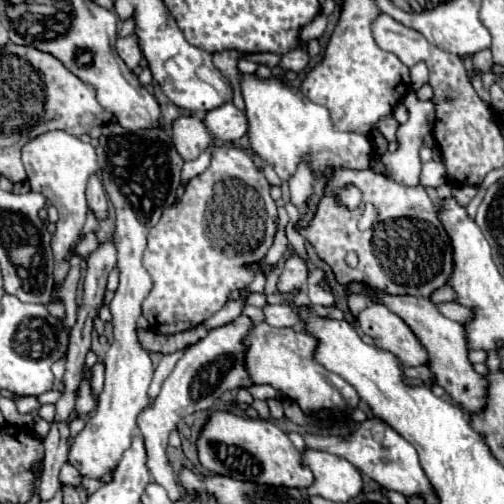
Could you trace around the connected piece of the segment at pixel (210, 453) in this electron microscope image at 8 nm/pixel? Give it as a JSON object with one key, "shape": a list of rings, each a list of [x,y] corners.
{"shape":[[[213,412],[199,436],[197,448],[203,468],[233,476],[235,480],[249,480],[255,484],[283,488],[309,488],[313,484],[313,472],[303,464],[301,454],[295,450],[289,436],[269,420],[253,420],[229,412]]]}

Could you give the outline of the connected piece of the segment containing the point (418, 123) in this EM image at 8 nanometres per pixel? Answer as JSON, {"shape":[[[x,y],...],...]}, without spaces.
{"shape":[[[409,92],[403,98],[403,104],[409,110],[409,120],[405,124],[399,124],[397,128],[397,142],[399,150],[395,154],[385,154],[381,162],[385,164],[385,174],[403,184],[403,186],[417,186],[421,176],[421,160],[419,160],[419,148],[423,142],[423,136],[431,132],[433,118],[435,118],[435,106],[431,100],[419,100],[415,92]]]}

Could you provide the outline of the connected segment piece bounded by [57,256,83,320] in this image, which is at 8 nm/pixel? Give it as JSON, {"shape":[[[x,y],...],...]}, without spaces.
{"shape":[[[71,256],[69,259],[69,274],[65,276],[65,280],[61,284],[57,284],[57,298],[65,304],[67,318],[75,318],[77,316],[77,288],[80,281],[80,264],[81,256]]]}

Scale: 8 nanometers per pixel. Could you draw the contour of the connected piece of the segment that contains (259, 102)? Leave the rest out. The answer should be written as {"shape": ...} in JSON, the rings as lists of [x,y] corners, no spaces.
{"shape":[[[245,74],[241,80],[241,90],[243,90],[247,118],[249,118],[251,148],[265,164],[269,164],[279,174],[281,180],[289,180],[295,174],[297,164],[303,160],[311,166],[313,176],[323,176],[327,170],[339,170],[339,168],[349,168],[349,170],[369,170],[371,168],[373,146],[371,146],[369,136],[355,134],[355,132],[339,132],[331,124],[331,114],[327,112],[327,108],[303,98],[301,92],[297,92],[293,86],[283,84],[279,78],[259,80],[255,76]]]}

